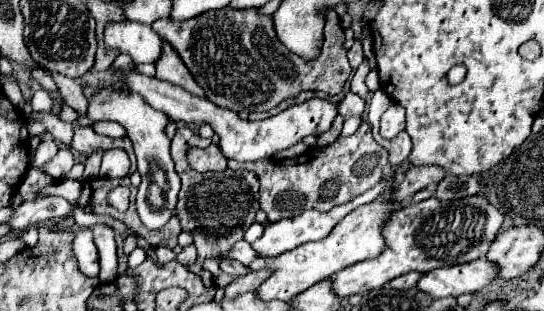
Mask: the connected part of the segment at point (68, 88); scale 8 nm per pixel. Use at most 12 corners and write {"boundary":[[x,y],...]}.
{"boundary":[[49,72],[65,102],[81,114],[77,122],[91,126],[85,118],[87,98],[79,84],[59,72]]}

